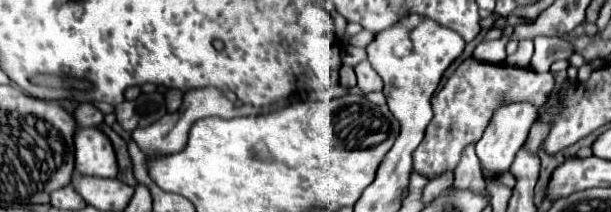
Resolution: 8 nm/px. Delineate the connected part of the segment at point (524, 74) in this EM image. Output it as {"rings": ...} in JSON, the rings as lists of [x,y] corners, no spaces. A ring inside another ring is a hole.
{"rings":[[[475,58],[463,60],[455,74],[445,82],[441,92],[433,96],[435,116],[427,126],[421,146],[413,154],[413,168],[427,178],[439,174],[441,170],[453,170],[461,160],[463,148],[467,144],[479,142],[495,108],[499,108],[505,102],[519,100],[543,108],[553,90],[555,82],[549,72],[533,72],[509,64],[489,64]]]}

